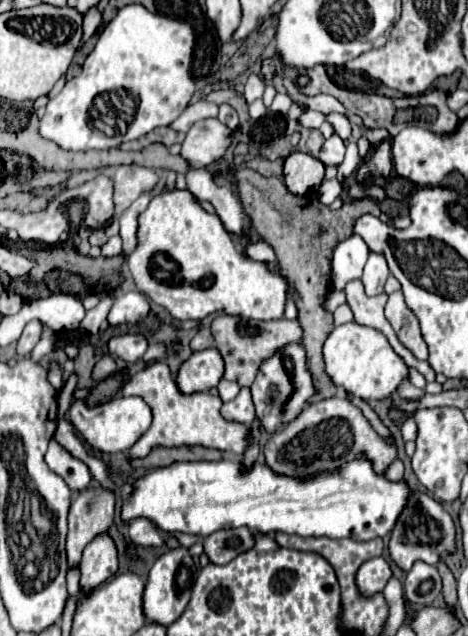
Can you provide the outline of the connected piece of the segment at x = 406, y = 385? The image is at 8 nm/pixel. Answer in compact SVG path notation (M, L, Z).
M403 382L403 386L399 386L397 394L399 394L401 398L405 398L405 400L421 400L425 392L423 392L421 388L415 388L411 382Z

